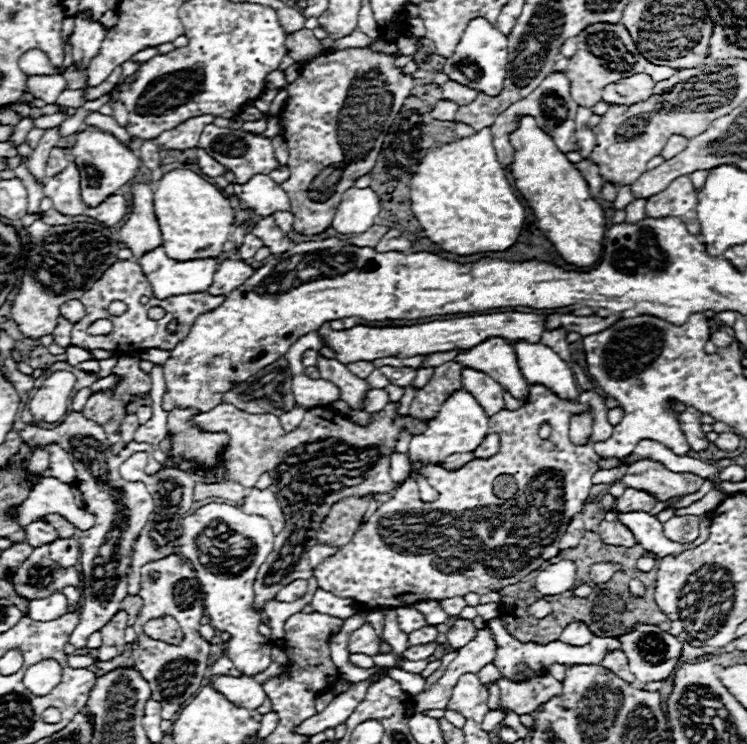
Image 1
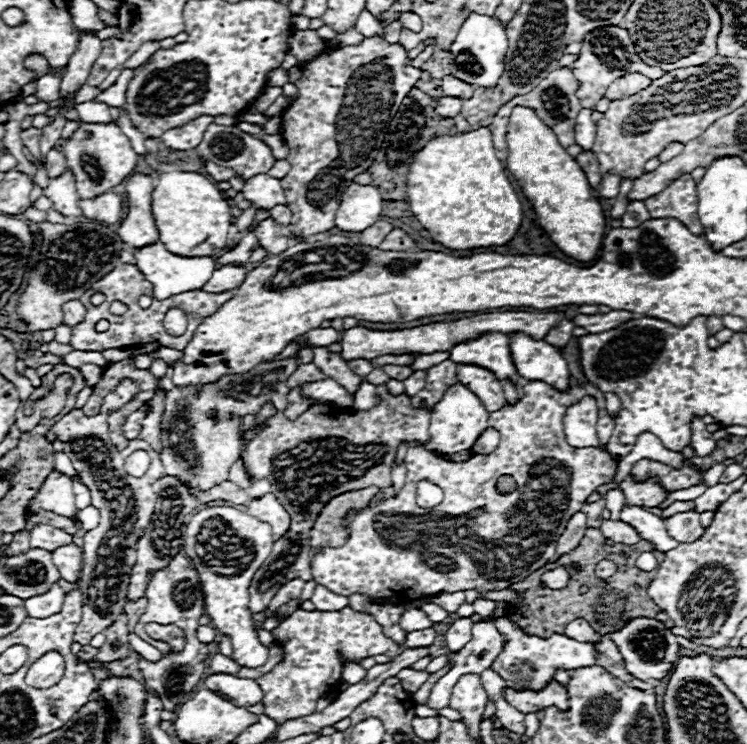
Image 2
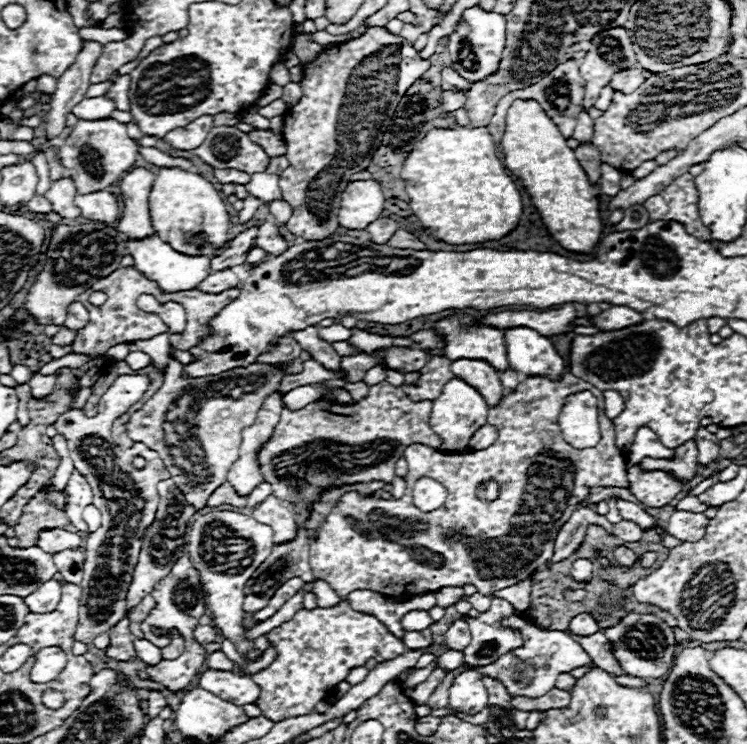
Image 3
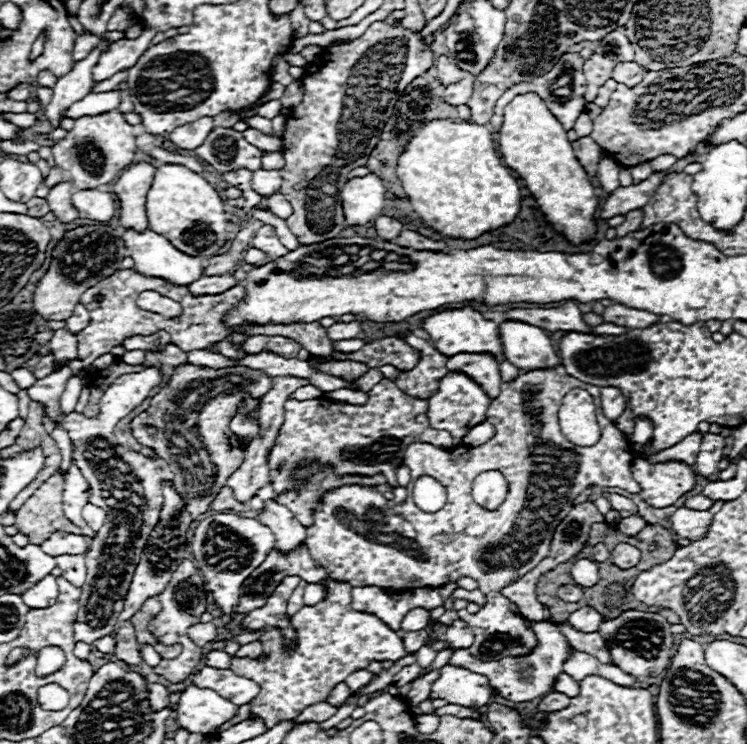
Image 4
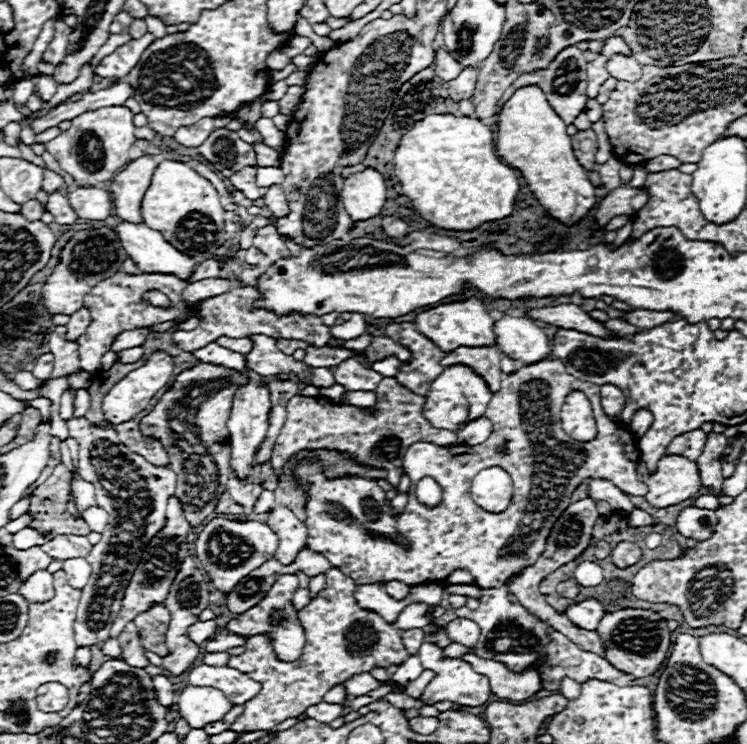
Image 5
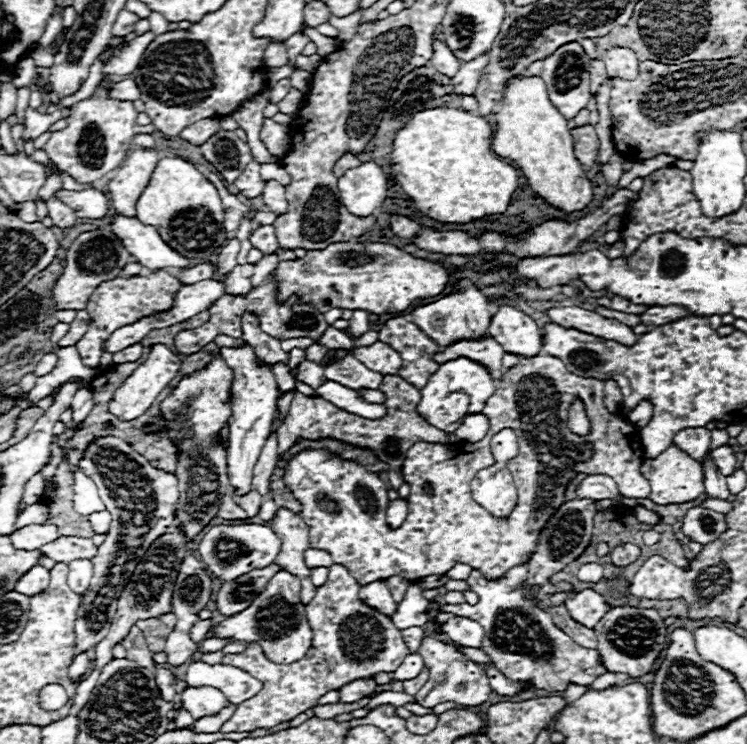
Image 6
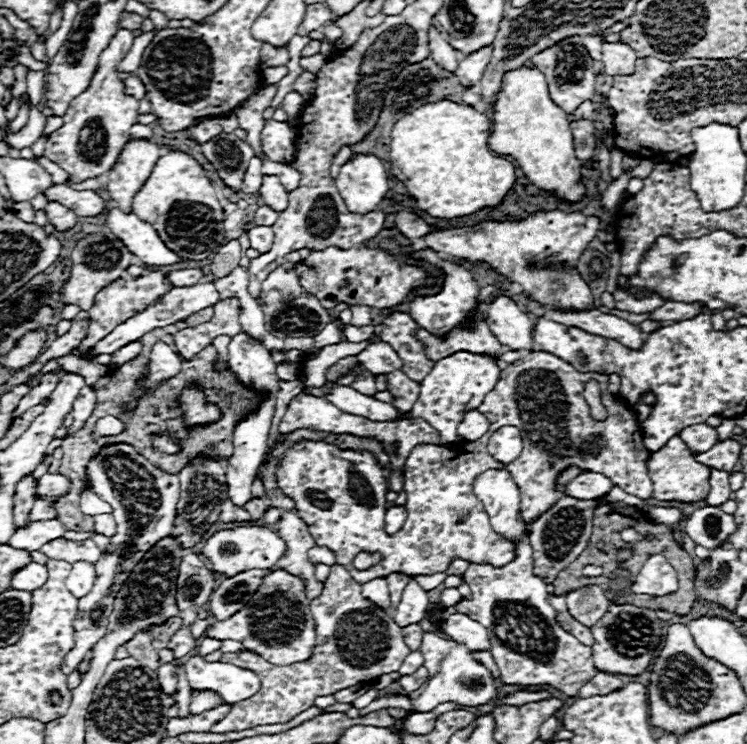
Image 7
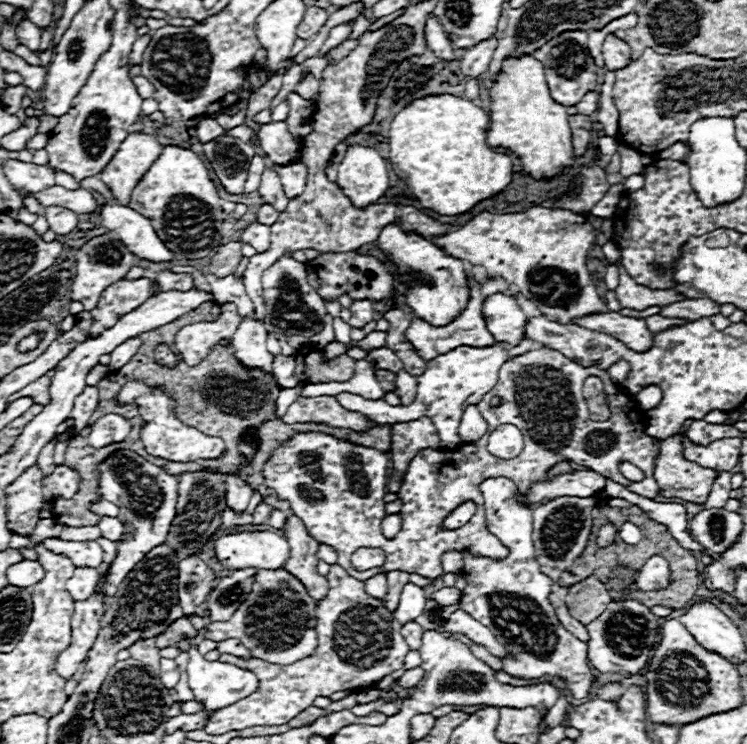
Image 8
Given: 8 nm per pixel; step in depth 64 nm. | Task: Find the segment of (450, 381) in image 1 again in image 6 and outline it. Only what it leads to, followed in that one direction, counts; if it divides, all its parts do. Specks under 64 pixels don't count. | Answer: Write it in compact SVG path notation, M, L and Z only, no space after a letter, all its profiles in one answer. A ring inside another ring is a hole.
M406 316L390 318L380 330L380 340L390 344L402 356L402 368L398 370L398 376L408 380L418 390L426 386L428 378L440 366L434 360L434 354L442 348Z

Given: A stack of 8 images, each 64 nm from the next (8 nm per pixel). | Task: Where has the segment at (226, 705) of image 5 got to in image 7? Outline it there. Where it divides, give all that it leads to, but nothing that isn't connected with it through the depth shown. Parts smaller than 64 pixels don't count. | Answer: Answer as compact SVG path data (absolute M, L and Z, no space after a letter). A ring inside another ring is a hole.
M194 690L192 692L192 702L190 702L190 712L196 716L196 714L202 714L206 710L212 710L212 708L216 708L220 704L222 704L222 698L216 692Z

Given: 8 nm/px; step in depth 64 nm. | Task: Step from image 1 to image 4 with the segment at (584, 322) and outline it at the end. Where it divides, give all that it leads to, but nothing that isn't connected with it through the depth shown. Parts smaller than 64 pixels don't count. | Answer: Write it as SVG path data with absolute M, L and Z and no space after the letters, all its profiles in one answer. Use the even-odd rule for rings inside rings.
M612 304L602 312L604 322L616 324L616 326L624 326L624 328L646 328L658 320L662 320L660 316L654 316L650 312L644 310L634 310L622 304Z

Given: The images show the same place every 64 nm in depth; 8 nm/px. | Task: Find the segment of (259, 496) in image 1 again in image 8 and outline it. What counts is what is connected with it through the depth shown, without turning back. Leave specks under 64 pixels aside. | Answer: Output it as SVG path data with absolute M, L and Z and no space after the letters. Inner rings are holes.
M294 514L288 516L286 526L282 530L284 538L290 544L290 558L284 562L284 568L292 576L298 576L302 584L306 584L306 590L314 600L322 600L330 586L328 580L316 572L318 558L314 556L314 552L318 550L318 542L312 540L312 536L308 536L302 520Z

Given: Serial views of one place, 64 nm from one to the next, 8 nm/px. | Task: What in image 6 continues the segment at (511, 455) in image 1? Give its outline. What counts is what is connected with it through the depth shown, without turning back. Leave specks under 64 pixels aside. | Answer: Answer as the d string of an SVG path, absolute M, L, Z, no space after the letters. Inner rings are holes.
M546 354L546 356L524 358L520 366L514 366L502 374L494 396L490 396L486 408L482 410L482 414L488 416L490 420L490 432L484 436L482 442L478 444L460 442L448 446L418 442L406 452L402 472L404 472L404 480L410 484L408 516L404 524L396 530L390 530L390 526L386 526L386 508L390 500L386 496L388 490L378 474L370 474L362 470L362 466L352 462L340 464L338 458L334 458L330 452L324 450L304 450L296 454L286 466L284 482L302 504L300 516L310 528L310 546L318 550L326 550L332 556L334 564L342 564L358 584L370 584L374 580L386 580L390 576L400 576L408 582L418 582L420 578L426 576L446 574L450 568L454 568L454 564L468 564L470 568L480 570L486 580L500 578L516 564L530 560L530 556L536 552L540 532L544 530L550 516L556 514L556 510L566 502L564 486L568 486L568 482L574 480L578 472L610 476L618 484L624 496L648 498L650 484L640 474L642 448L640 448L638 430L628 420L624 420L624 416L620 416L618 412L610 414L604 408L602 390L604 390L604 382L574 376L572 372L566 370L562 360L558 360L556 356ZM574 396L580 396L588 408L588 418L592 420L592 434L588 436L576 436L566 428L568 406ZM504 428L512 428L518 436L518 454L508 462L508 470L512 472L516 482L518 502L508 518L494 518L490 516L490 512L473 500L470 482L478 470L488 468L496 462L490 452L490 440L496 432ZM424 482L432 484L434 488L432 498L424 494L422 490Z

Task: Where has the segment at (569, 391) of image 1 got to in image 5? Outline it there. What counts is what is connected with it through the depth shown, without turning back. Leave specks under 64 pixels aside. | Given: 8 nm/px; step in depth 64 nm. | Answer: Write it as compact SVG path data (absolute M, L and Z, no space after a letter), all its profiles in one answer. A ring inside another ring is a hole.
M506 314L494 326L500 350L512 360L534 364L544 358L550 358L550 340L532 320L526 320L524 316Z

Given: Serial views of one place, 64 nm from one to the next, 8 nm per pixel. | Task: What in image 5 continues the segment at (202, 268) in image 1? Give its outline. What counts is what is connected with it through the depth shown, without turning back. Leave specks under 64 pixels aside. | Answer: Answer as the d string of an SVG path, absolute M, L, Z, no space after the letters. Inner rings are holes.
M120 222L114 230L118 232L128 256L142 272L174 274L180 280L188 280L198 266L190 256L178 252L170 242L166 242L158 230L130 222Z

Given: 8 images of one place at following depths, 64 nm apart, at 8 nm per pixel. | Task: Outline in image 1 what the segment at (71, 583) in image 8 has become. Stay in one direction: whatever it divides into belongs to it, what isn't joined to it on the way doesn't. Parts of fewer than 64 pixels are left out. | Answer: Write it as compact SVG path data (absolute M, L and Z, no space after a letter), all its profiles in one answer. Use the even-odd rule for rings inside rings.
M56 538L50 544L50 558L62 566L76 566L80 560L80 548L74 538Z

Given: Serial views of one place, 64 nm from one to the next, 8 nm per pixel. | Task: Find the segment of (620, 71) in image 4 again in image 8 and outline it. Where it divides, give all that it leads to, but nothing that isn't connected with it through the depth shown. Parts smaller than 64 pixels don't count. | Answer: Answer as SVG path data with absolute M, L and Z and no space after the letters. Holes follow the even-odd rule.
M608 36L604 40L602 54L604 54L604 64L608 70L622 70L632 62L630 60L630 46L614 36Z

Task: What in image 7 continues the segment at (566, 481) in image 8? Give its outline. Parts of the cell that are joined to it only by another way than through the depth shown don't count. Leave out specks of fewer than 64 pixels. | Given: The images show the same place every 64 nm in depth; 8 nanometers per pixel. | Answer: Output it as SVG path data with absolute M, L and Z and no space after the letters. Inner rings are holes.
M584 472L566 486L566 492L580 500L598 500L606 496L612 488L614 488L614 482L608 476L596 474L596 472Z

